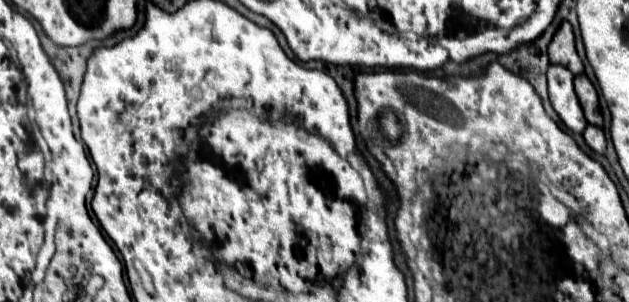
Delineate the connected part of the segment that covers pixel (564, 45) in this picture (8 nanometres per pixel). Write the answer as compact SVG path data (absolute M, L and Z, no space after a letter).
M564 21L560 25L560 29L556 31L550 47L550 63L554 65L564 65L566 69L570 69L574 75L582 75L584 73L584 65L576 53L574 47L574 33L572 33L572 25L568 21Z

